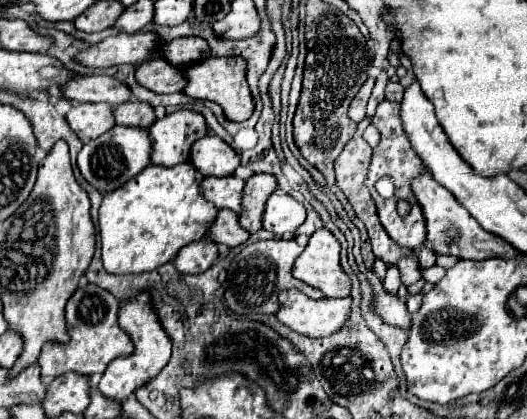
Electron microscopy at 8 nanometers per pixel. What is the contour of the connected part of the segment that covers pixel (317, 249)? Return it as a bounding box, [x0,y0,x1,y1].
[293,227,349,297]

